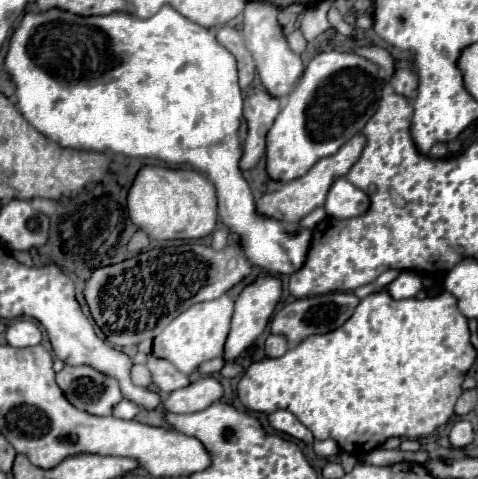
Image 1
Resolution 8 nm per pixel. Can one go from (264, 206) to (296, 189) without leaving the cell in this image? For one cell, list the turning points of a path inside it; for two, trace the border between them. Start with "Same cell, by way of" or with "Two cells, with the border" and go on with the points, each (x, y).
Same cell, by way of (278, 195)

